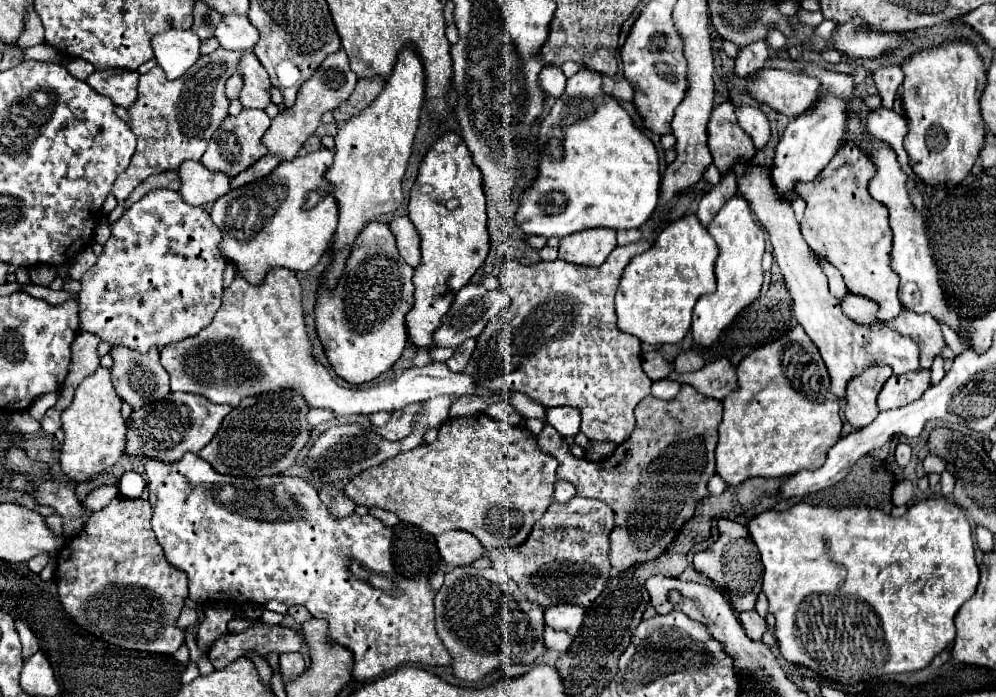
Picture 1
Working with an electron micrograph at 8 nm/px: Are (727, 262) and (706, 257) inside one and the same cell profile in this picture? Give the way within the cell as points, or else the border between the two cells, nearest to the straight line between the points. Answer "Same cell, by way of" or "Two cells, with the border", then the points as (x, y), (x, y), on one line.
Two cells, with the border (691, 331), (693, 309), (696, 302), (704, 294), (715, 292), (717, 288), (715, 265), (719, 256), (719, 248), (716, 241), (709, 235), (707, 227)

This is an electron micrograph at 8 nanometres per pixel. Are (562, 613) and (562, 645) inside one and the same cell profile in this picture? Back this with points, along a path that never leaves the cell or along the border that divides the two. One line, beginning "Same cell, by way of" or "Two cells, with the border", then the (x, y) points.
Two cells, with the border (545, 625), (550, 626), (550, 628), (554, 628), (554, 630), (568, 631), (571, 635), (573, 635)

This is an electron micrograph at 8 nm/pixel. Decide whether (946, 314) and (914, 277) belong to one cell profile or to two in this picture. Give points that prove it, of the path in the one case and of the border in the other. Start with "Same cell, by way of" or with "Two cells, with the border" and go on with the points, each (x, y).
Same cell, by way of (922, 283)

